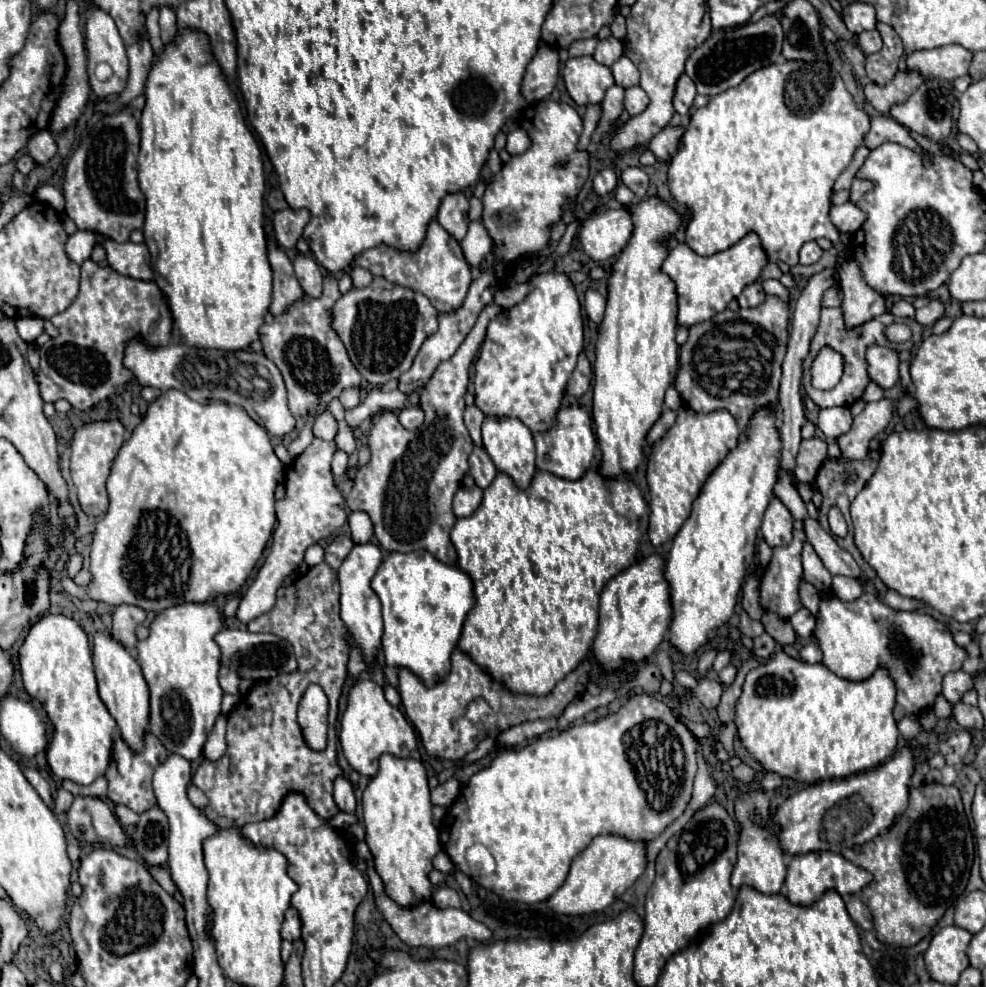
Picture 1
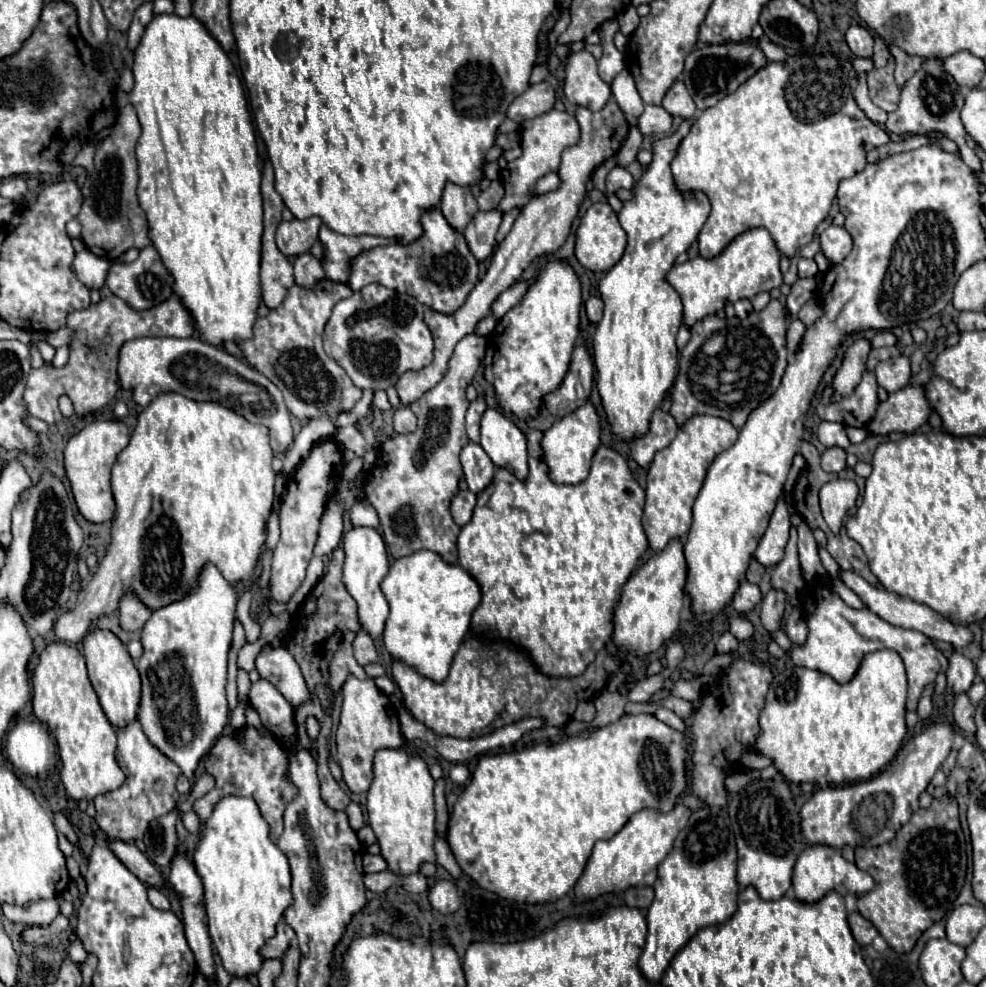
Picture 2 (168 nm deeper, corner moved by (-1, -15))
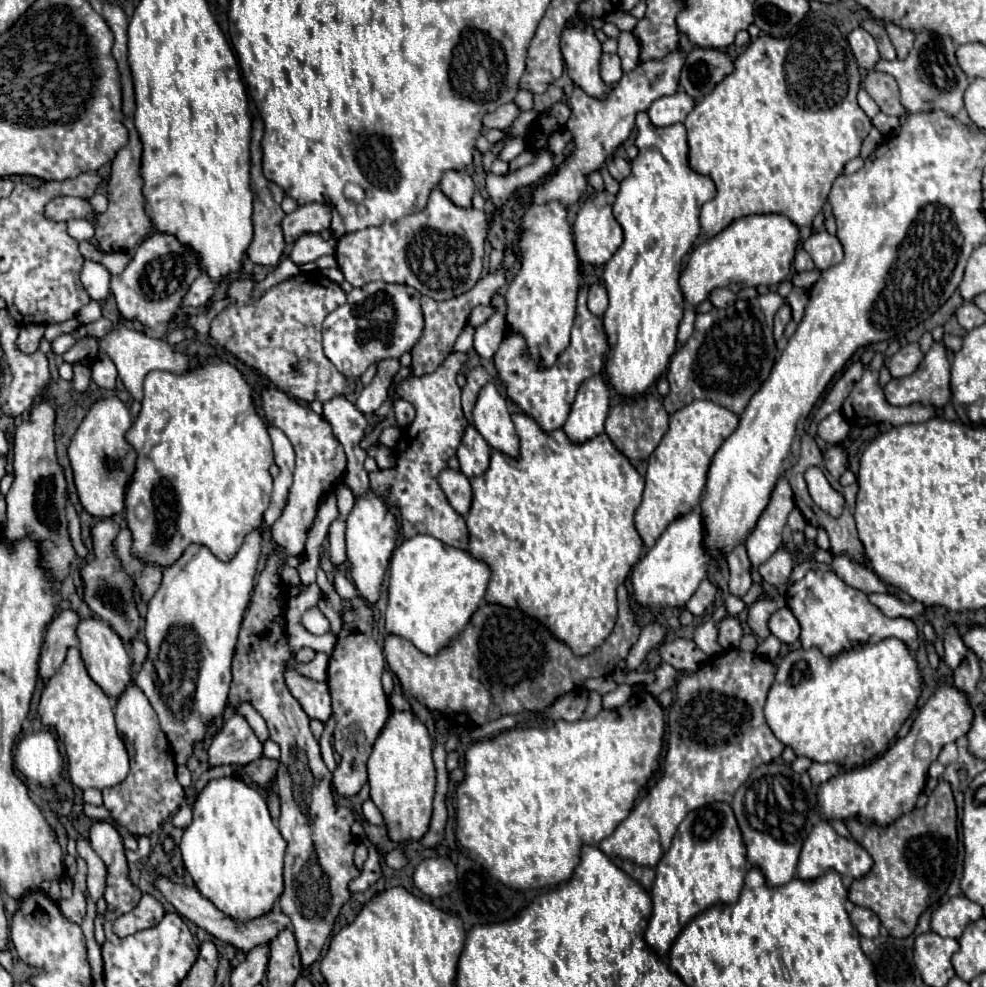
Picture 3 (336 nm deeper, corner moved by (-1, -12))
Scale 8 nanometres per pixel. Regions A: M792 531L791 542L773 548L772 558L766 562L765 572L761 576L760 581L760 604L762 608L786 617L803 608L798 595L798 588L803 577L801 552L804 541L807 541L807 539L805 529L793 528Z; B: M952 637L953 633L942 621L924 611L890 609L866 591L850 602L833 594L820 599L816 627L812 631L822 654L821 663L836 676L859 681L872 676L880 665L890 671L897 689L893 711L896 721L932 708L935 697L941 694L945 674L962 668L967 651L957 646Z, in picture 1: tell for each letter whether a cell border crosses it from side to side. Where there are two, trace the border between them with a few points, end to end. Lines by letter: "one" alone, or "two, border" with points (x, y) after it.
A: one
B: one

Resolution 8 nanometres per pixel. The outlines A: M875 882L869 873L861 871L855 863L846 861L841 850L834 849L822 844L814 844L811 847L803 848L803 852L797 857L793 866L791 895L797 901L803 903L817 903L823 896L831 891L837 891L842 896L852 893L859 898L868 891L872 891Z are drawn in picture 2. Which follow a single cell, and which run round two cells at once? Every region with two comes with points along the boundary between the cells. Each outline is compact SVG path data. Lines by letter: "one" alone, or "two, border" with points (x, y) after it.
A: one

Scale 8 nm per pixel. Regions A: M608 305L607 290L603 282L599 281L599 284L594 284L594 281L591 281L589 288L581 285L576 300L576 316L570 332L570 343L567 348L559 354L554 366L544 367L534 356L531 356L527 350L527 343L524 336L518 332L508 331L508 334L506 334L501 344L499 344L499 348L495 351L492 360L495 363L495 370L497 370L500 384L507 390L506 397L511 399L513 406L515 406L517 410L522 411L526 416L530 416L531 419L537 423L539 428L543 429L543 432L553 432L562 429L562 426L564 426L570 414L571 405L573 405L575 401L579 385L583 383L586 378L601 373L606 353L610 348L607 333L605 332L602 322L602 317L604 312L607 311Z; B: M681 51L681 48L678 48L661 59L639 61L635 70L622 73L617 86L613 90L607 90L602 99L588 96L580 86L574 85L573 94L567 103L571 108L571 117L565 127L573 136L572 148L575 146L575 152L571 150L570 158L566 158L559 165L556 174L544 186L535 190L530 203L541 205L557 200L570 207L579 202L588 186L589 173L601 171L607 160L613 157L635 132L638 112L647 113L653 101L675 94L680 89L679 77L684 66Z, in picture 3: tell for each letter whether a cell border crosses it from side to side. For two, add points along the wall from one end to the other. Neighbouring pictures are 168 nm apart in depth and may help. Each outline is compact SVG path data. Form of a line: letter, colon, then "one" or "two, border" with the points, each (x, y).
A: two, border (588, 288), (587, 306), (593, 313), (601, 317)
B: one

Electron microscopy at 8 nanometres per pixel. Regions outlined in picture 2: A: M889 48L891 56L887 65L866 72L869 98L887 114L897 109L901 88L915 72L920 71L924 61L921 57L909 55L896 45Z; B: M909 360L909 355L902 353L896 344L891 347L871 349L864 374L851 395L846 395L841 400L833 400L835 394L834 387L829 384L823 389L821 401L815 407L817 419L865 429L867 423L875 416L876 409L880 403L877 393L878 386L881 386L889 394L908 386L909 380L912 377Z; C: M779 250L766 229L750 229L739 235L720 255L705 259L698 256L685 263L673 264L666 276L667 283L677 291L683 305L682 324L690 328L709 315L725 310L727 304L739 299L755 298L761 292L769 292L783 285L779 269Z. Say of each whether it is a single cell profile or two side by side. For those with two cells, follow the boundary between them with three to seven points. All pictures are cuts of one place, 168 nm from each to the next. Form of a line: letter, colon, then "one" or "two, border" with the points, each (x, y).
A: two, border (892, 55), (894, 61), (893, 77), (895, 83), (900, 88)
B: two, border (905, 353), (881, 360), (874, 367), (873, 375), (878, 385)
C: one

